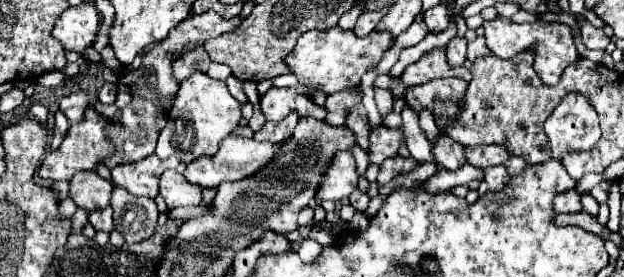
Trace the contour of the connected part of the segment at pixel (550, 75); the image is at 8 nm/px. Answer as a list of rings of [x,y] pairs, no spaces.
[[[497,17],[495,21],[485,21],[485,39],[487,39],[487,47],[491,53],[499,55],[501,59],[511,59],[513,55],[517,55],[519,51],[527,49],[529,45],[535,45],[535,63],[533,69],[539,75],[541,83],[547,87],[555,87],[565,71],[565,67],[569,63],[573,63],[579,53],[573,45],[573,37],[571,30],[566,24],[547,23],[547,21],[535,21],[535,23],[511,23],[509,19]]]

